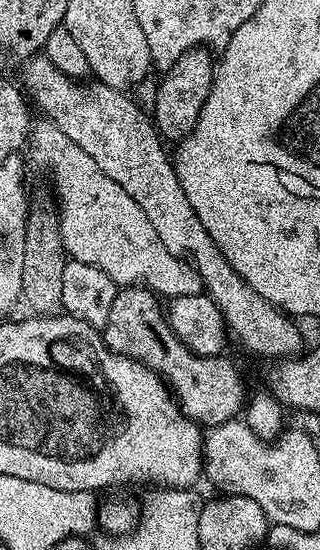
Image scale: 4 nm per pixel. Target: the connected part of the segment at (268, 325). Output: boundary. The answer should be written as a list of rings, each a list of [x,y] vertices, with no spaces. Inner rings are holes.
[[[31,56],[25,59],[21,81],[31,101],[43,110],[45,117],[53,122],[72,144],[84,148],[92,160],[140,208],[144,208],[144,216],[152,220],[156,234],[164,240],[164,246],[173,254],[185,256],[194,265],[200,276],[205,293],[218,305],[225,316],[227,327],[251,350],[262,358],[282,360],[287,356],[298,356],[303,353],[302,334],[291,315],[273,306],[260,292],[256,292],[228,264],[224,252],[208,236],[204,224],[200,224],[200,216],[196,216],[196,208],[188,200],[184,188],[174,171],[171,155],[166,154],[163,139],[158,127],[154,125],[151,115],[141,110],[143,107],[129,93],[117,90],[103,82],[91,81],[91,86],[82,80],[75,80],[60,72],[52,60],[44,56]]]

